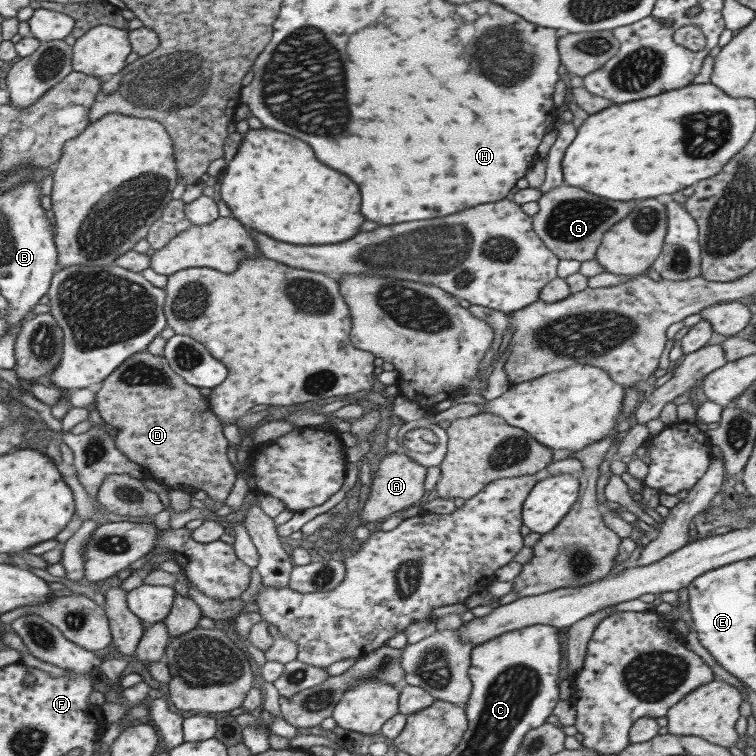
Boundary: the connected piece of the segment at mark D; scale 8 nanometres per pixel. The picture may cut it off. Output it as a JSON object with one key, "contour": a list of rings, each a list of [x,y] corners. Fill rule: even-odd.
{"contour":[[[146,350],[136,352],[117,366],[97,387],[96,409],[102,420],[118,428],[113,448],[123,453],[131,462],[143,468],[152,480],[169,489],[180,488],[188,491],[203,491],[211,500],[224,503],[236,472],[227,459],[227,440],[222,434],[220,421],[212,413],[198,388],[187,384],[177,376],[161,355],[151,355]]]}

